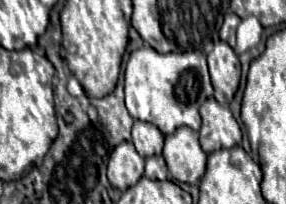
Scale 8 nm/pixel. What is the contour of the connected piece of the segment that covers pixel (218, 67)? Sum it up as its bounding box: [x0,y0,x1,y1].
[207,42,241,104]

